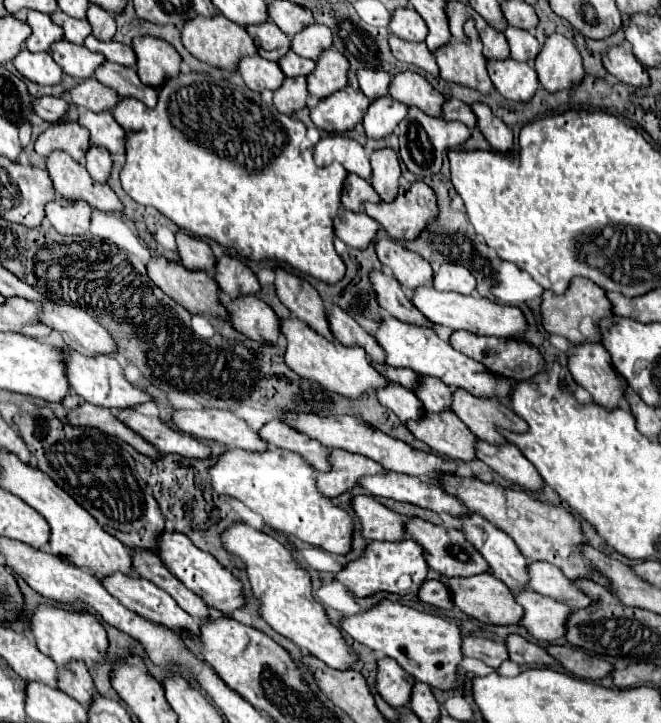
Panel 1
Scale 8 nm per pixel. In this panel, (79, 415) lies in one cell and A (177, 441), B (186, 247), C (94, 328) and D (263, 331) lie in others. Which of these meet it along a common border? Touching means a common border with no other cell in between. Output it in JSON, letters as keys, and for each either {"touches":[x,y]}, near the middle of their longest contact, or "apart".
{"A":{"touches":[135,432]},"B":"apart","C":"apart","D":"apart"}

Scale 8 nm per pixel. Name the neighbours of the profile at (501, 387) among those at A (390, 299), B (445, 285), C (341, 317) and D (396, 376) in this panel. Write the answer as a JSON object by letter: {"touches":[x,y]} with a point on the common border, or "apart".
{"A":{"touches":[407,323]},"B":"apart","C":{"touches":[381,347]},"D":{"touches":[403,367]}}

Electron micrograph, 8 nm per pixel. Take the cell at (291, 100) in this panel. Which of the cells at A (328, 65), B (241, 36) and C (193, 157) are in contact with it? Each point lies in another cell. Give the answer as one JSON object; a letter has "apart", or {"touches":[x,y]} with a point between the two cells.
{"A":{"touches":[306,85]},"B":"apart","C":{"touches":[281,112]}}

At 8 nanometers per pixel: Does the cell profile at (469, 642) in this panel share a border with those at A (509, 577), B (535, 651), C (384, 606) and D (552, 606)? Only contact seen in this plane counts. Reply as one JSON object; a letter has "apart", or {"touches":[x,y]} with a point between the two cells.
{"A":"apart","B":{"touches":[507,650]},"C":{"touches":[460,645]},"D":"apart"}

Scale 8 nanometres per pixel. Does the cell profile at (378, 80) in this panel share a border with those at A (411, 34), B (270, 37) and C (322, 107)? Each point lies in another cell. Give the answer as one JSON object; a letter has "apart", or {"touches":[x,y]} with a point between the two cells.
{"A":"apart","B":"apart","C":{"touches":[365,95]}}

